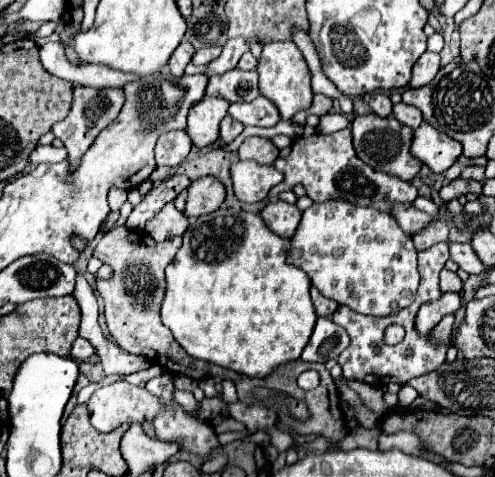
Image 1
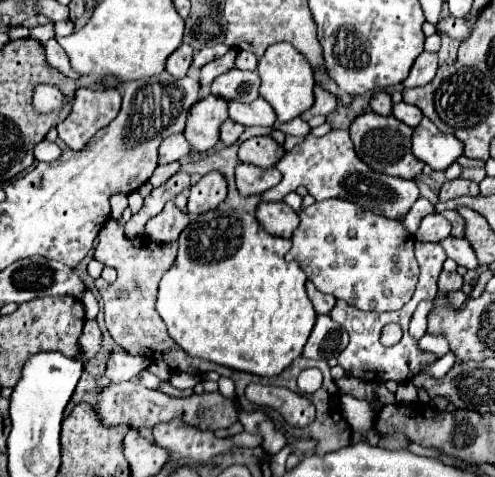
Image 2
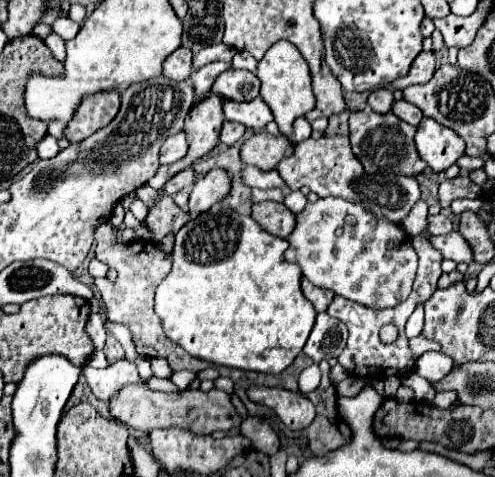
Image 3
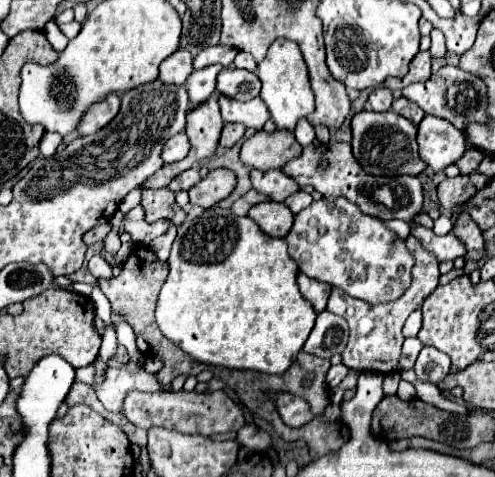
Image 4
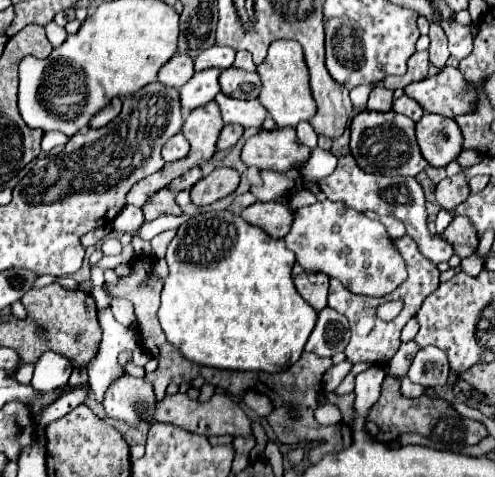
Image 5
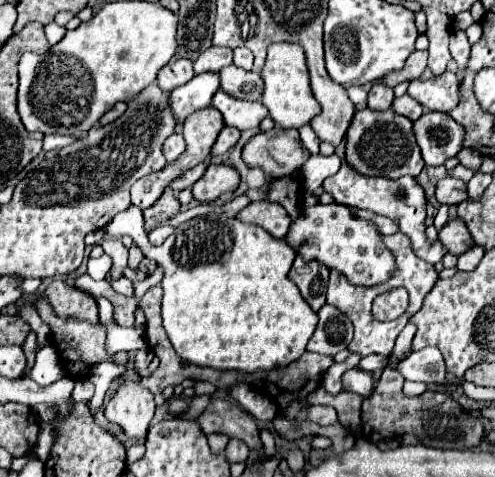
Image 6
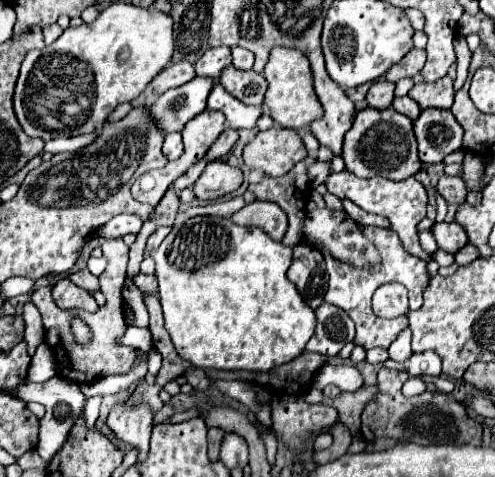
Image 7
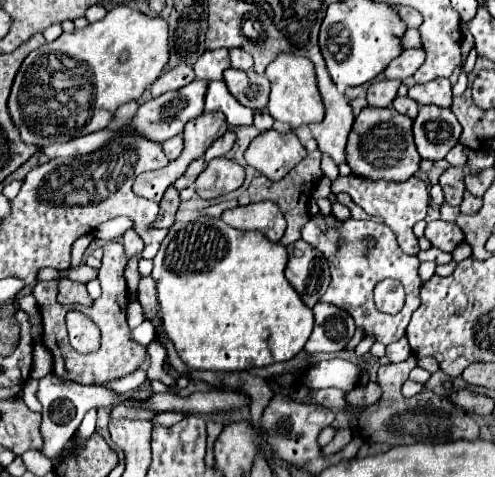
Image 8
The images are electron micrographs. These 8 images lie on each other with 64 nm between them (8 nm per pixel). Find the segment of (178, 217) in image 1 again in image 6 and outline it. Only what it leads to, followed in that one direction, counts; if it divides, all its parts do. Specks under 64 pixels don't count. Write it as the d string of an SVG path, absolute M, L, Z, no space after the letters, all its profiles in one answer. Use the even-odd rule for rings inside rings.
M166 188L164 190L164 196L160 196L152 208L143 210L145 228L154 226L154 224L158 224L162 220L168 220L172 216L176 216L178 210L180 210L178 198L174 196L172 188ZM166 194L170 194L170 196L166 196Z

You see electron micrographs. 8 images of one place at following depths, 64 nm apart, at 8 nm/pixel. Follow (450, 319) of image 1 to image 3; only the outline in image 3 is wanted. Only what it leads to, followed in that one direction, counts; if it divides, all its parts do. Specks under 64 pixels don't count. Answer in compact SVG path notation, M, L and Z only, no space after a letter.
M418 336L418 338L412 338L410 340L410 350L412 352L416 352L414 356L422 356L424 352L430 352L430 350L436 350L436 352L440 352L442 348L440 348L440 344L436 344L436 342L428 342L424 336Z

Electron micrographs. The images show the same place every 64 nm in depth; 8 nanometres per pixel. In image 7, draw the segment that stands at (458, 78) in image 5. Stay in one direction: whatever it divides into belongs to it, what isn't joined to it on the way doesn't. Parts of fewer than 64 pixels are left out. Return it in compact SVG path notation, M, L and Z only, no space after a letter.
M444 76L436 82L422 82L414 84L408 92L412 100L416 100L422 108L450 108L454 102L454 86L452 78Z

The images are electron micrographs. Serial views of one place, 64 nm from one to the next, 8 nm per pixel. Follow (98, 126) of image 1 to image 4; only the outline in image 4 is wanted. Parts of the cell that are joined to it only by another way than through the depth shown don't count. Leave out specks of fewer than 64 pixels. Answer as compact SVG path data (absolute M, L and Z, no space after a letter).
M108 94L104 100L92 104L92 108L88 108L88 112L84 112L84 116L80 118L80 124L76 126L76 132L80 136L98 132L118 114L118 108L120 108L120 98L116 94Z

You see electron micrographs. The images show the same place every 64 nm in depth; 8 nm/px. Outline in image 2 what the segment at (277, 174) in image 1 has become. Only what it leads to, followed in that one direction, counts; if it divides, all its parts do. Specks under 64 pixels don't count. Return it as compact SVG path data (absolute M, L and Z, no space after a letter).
M240 162L236 166L236 188L240 196L260 196L282 180L280 172L272 168L260 168L254 164Z

